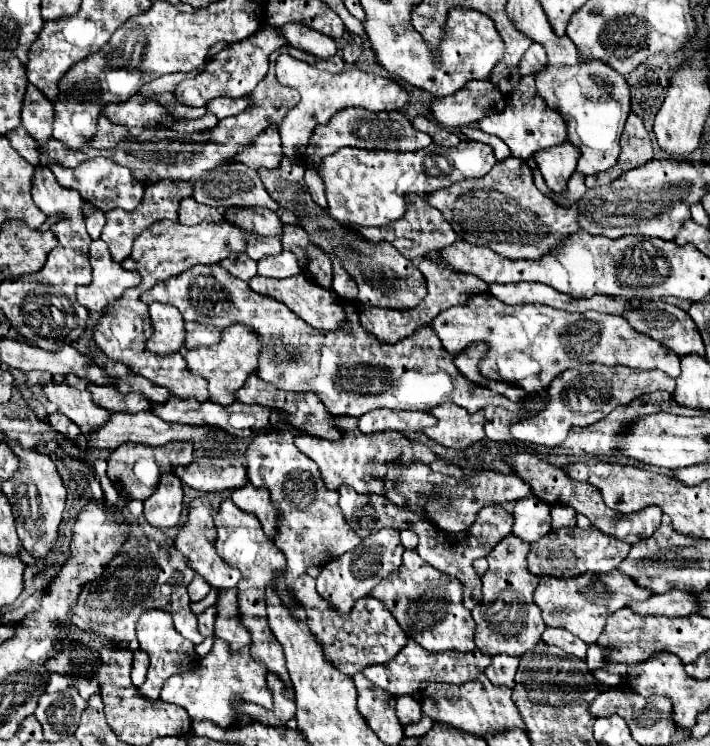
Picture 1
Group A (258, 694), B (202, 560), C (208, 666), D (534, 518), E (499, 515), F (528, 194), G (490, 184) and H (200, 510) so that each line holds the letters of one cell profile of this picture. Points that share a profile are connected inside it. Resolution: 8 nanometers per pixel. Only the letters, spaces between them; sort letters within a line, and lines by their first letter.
A C
B H
D
E
F G

